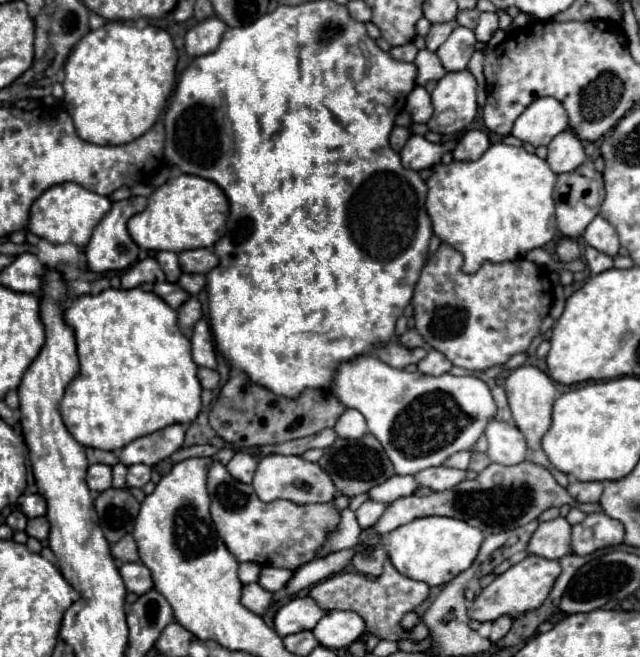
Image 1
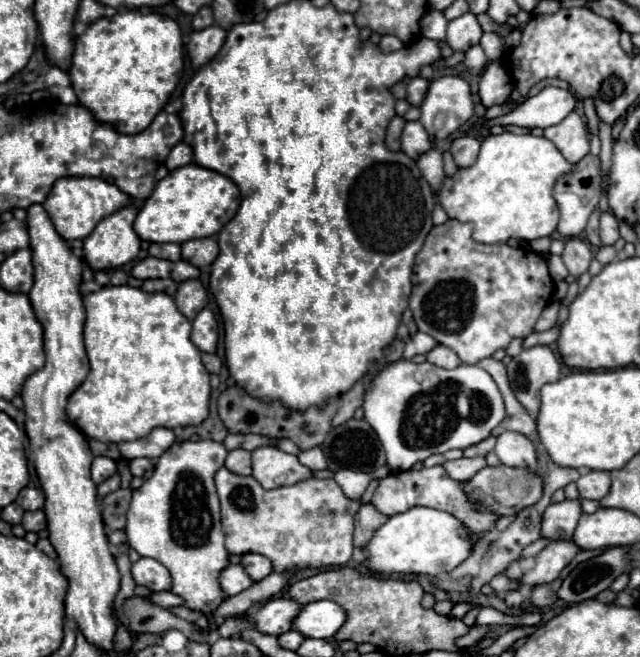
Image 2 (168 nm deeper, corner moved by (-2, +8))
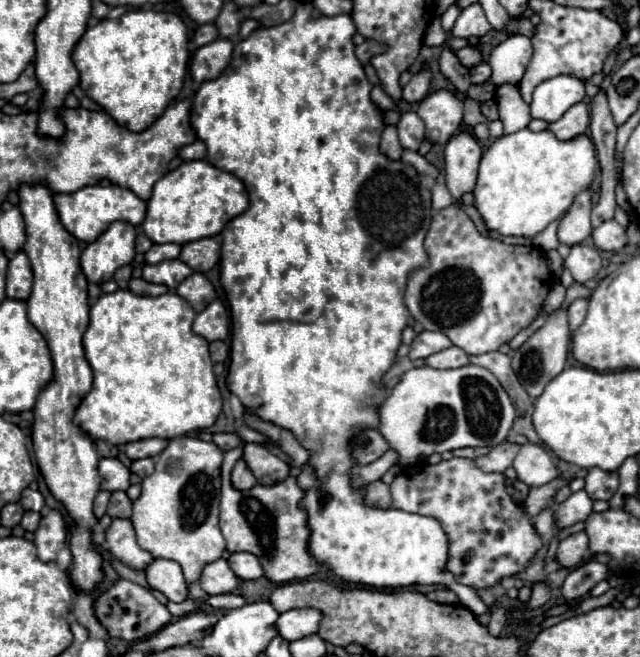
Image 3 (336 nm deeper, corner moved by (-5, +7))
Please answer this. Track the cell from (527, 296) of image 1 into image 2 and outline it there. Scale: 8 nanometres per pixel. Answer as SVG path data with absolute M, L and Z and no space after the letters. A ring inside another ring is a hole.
M448 219L446 223L432 227L422 251L416 255L412 269L410 309L420 331L454 349L462 363L478 363L480 359L494 355L494 351L506 349L514 337L530 335L542 309L548 305L552 291L554 281L542 255L530 249L510 247L506 243L482 245L472 239L470 225L458 219Z

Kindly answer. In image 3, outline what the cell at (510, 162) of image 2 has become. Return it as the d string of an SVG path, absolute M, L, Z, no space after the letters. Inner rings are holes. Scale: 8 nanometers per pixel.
M523 128L505 134L481 158L479 178L473 190L475 208L489 230L501 236L533 238L567 212L575 194L591 184L595 166L593 142L585 134L573 142L561 142L549 130L531 132Z

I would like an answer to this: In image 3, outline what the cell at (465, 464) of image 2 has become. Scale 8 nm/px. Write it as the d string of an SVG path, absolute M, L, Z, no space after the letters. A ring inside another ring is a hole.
M505 442L505 444L495 446L489 454L475 458L473 462L475 462L475 466L481 468L483 472L505 472L505 468L511 466L515 454L517 454L517 444Z

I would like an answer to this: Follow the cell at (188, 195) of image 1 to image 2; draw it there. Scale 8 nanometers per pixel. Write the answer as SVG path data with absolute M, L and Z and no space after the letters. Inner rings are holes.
M188 163L170 171L156 183L152 195L138 211L134 231L140 239L150 243L184 243L198 237L212 237L236 215L240 201L240 189L230 181L230 177L196 163Z

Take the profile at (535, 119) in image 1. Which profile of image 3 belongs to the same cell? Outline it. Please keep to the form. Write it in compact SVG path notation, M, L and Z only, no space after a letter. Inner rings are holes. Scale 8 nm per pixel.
M557 76L541 82L535 92L533 92L533 102L531 102L531 118L541 118L545 122L555 122L559 120L571 106L579 104L585 100L585 84L583 80L577 80L573 76Z

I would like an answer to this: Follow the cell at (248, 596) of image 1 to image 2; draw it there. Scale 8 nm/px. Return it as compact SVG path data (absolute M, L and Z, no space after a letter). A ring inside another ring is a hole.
M228 565L226 569L222 569L220 573L220 589L226 597L238 595L240 591L248 589L254 581L246 575L246 571L242 569L242 565Z

